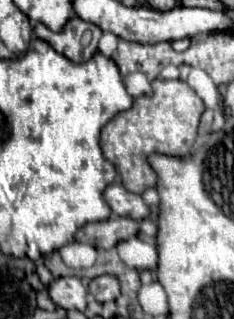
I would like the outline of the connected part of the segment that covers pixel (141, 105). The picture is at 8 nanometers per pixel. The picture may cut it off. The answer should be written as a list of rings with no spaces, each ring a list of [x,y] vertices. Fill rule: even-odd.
[[[154,80],[154,94],[140,96],[134,100],[134,106],[126,112],[120,112],[102,128],[102,154],[110,160],[122,176],[122,184],[126,190],[134,194],[142,194],[146,188],[156,186],[158,176],[148,166],[148,156],[166,154],[184,158],[190,154],[192,144],[196,140],[198,122],[204,112],[204,102],[200,96],[182,80]]]

